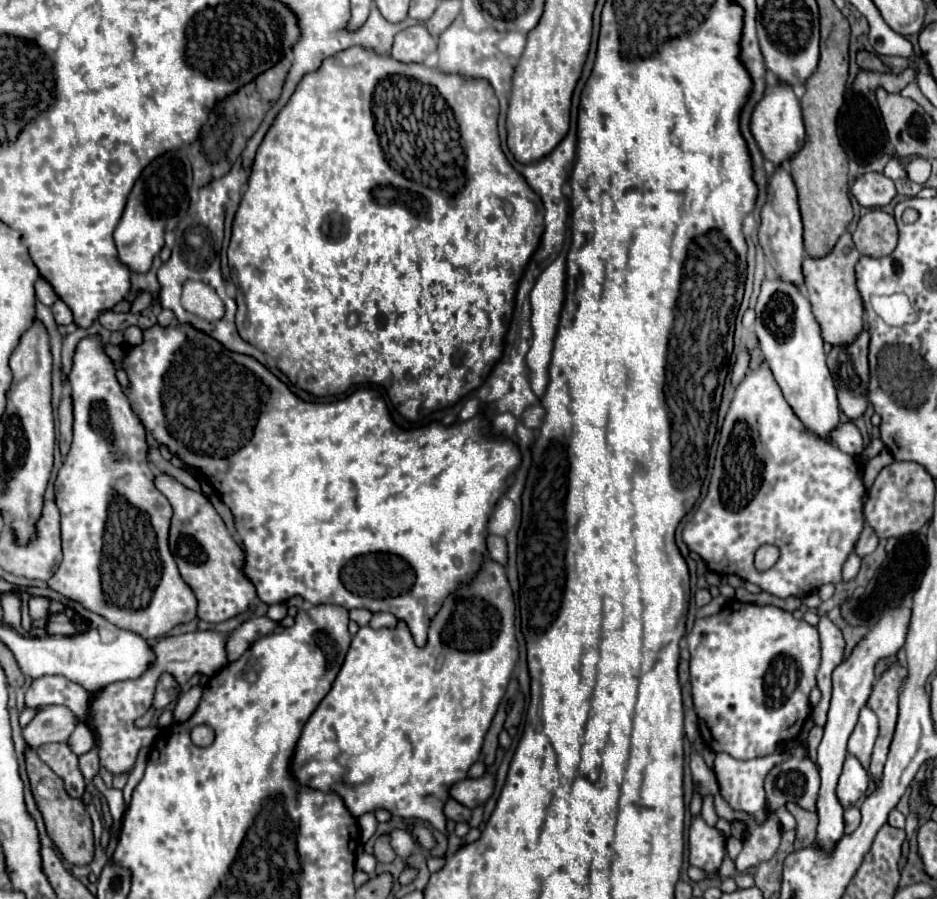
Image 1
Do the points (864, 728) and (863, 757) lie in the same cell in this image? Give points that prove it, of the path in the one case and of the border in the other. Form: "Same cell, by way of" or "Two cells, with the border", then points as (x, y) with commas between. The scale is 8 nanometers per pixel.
Same cell, by way of (867, 741)

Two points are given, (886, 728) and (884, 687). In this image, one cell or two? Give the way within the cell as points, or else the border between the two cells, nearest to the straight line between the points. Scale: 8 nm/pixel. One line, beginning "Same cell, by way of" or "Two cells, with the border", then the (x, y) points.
Same cell, by way of (892, 715)

